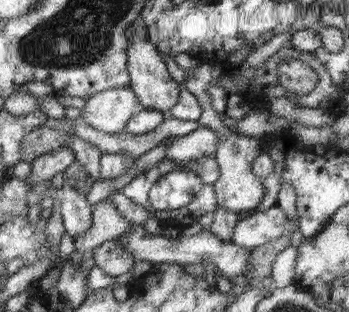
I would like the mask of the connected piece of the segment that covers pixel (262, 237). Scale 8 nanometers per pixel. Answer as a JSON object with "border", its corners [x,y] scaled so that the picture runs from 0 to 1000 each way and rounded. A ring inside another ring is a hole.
{"border":[[[799,660],[774,667],[759,679],[719,679],[691,689],[685,712],[673,721],[665,776],[691,795],[722,801],[762,776],[777,776],[779,769],[794,769],[802,756],[814,756],[831,728],[840,734],[840,724],[825,715],[822,686]]]}

